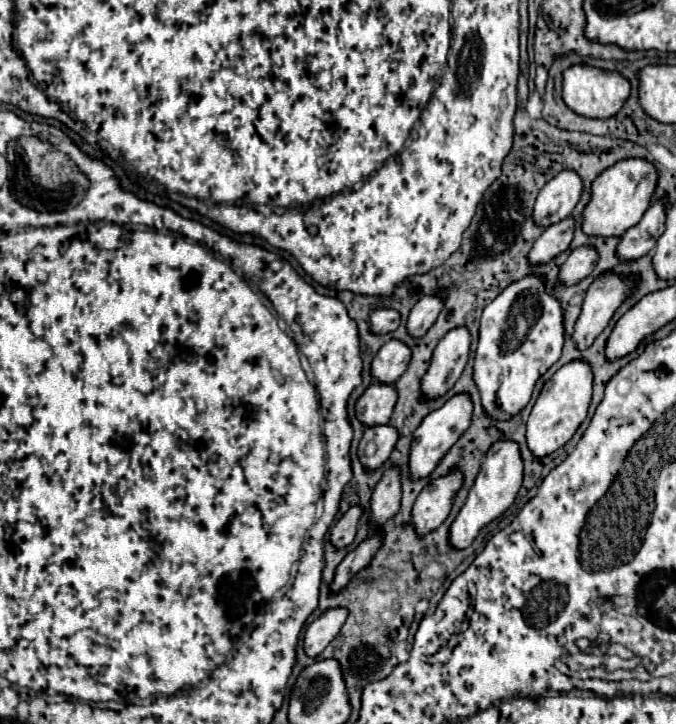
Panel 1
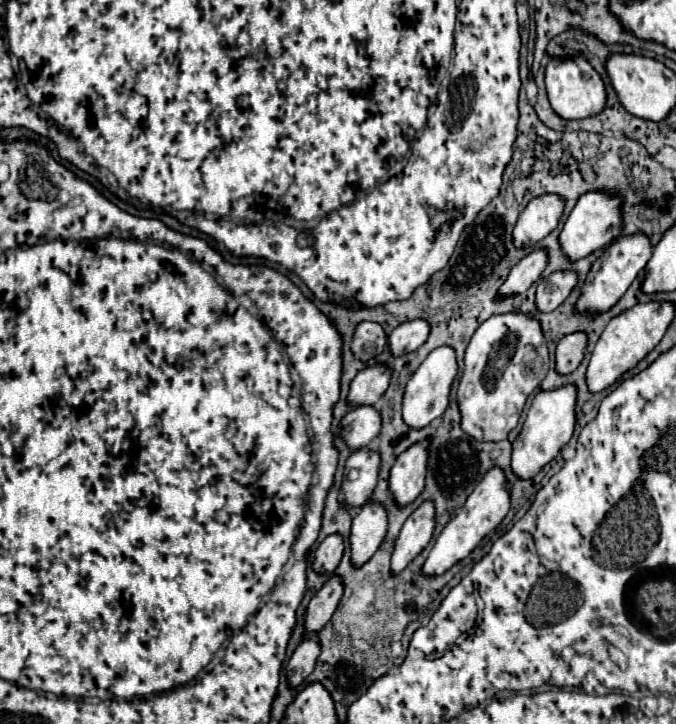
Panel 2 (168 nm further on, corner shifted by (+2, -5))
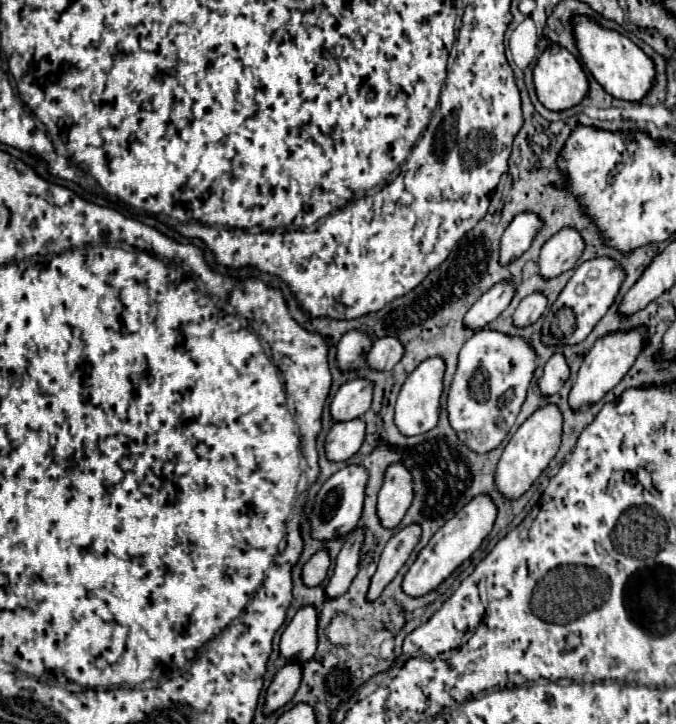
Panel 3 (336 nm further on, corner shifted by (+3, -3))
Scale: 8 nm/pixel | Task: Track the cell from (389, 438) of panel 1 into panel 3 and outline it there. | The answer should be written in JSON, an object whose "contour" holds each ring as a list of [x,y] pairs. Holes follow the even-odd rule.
{"contour":[[[346,465],[338,473],[334,473],[318,491],[316,501],[314,501],[314,513],[310,517],[312,525],[312,537],[316,539],[334,539],[338,535],[346,537],[350,531],[356,529],[360,517],[362,517],[362,507],[364,507],[364,491],[368,485],[368,469],[362,465]]]}

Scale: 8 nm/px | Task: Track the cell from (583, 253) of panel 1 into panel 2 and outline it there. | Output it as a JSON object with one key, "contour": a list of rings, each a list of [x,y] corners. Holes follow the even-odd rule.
{"contour":[[[557,271],[545,279],[539,281],[537,293],[535,293],[535,303],[541,313],[549,313],[557,309],[571,289],[577,285],[577,275],[573,271]]]}

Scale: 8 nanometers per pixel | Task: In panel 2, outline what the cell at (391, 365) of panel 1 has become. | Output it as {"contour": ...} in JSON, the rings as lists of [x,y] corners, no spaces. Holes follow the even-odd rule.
{"contour":[[[385,365],[365,367],[363,371],[357,373],[357,377],[349,385],[349,395],[347,395],[349,405],[351,407],[375,405],[379,401],[379,397],[387,391],[389,379],[391,379],[391,375]]]}

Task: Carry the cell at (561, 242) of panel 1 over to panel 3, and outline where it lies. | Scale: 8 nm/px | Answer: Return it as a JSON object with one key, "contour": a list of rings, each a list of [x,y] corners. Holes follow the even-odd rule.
{"contour":[[[498,281],[488,293],[484,293],[466,313],[464,323],[470,329],[482,329],[496,319],[512,301],[516,287],[512,281]]]}

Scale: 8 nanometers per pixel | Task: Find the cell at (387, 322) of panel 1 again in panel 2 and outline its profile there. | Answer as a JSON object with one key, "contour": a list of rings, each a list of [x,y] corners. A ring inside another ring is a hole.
{"contour":[[[359,323],[353,333],[351,341],[351,353],[359,361],[369,361],[377,357],[387,345],[387,335],[379,323]]]}

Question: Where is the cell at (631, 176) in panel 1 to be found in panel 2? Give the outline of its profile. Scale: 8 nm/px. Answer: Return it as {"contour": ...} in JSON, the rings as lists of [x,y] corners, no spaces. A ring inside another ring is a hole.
{"contour":[[[603,191],[585,193],[577,201],[575,209],[571,211],[569,219],[565,221],[565,225],[559,233],[561,251],[569,261],[583,259],[583,257],[591,255],[593,251],[609,245],[621,233],[621,227],[623,227],[623,223],[621,223],[621,201],[619,201],[619,197],[609,197]]]}

